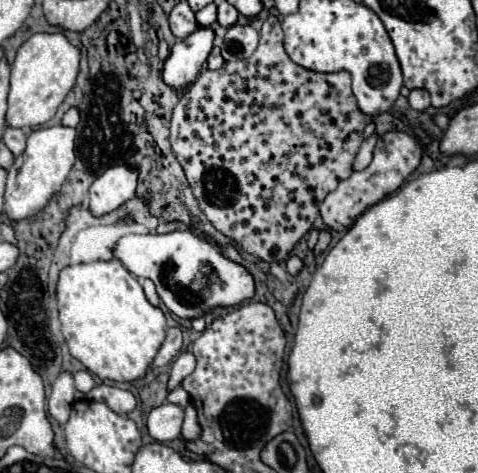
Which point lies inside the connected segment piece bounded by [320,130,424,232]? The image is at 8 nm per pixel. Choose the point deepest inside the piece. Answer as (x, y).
(397, 154)

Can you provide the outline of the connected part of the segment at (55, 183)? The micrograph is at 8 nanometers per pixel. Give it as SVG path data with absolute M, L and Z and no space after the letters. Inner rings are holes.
M50 126L50 128L40 128L34 130L28 136L26 150L22 158L14 162L14 166L8 170L8 182L6 182L6 214L10 220L24 220L34 216L38 210L42 210L50 196L58 192L62 186L62 180L66 180L70 168L74 166L76 160L76 130L68 126Z

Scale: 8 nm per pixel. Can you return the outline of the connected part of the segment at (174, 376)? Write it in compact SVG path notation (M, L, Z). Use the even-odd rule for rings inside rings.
M182 352L174 364L172 364L172 370L170 370L170 382L168 382L168 388L174 388L174 386L180 386L180 382L190 376L196 368L196 358L192 352Z

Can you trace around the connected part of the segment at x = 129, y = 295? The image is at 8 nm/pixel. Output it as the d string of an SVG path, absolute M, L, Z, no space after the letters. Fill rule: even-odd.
M98 260L90 264L66 266L60 272L58 286L58 312L62 322L62 334L68 344L70 354L80 360L92 374L116 382L132 382L144 376L152 358L156 356L164 336L166 336L166 318L160 308L154 308L138 284L136 276L130 274L120 260Z

